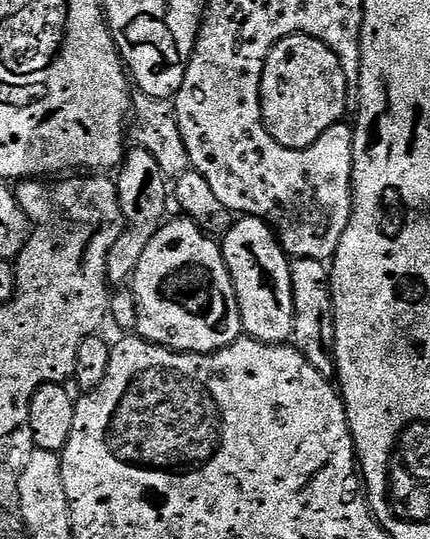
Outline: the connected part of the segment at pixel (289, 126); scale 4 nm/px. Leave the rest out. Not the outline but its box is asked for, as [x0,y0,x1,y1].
[261,35,349,151]

